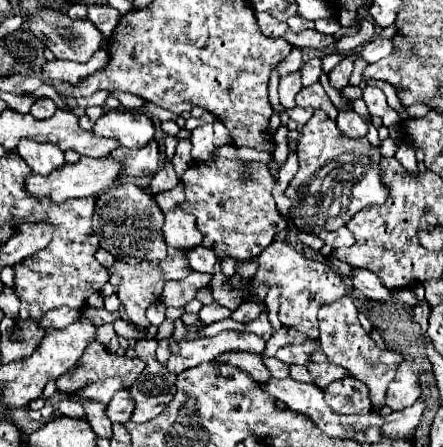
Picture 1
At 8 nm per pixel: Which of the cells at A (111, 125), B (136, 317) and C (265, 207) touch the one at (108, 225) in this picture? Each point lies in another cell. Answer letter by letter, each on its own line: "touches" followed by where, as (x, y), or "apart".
A: apart
B: touches (144, 259)
C: apart

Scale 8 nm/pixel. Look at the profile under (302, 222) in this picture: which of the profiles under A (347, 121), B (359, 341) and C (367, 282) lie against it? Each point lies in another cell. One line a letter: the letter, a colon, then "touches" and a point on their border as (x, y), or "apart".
A: touches (344, 134)
B: apart
C: apart

